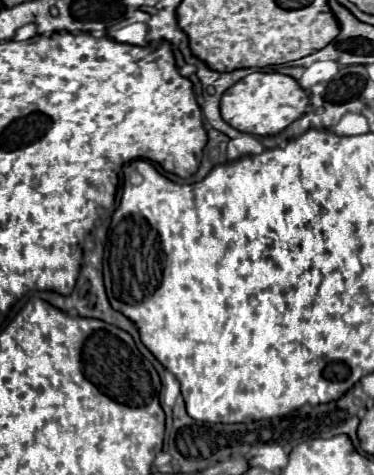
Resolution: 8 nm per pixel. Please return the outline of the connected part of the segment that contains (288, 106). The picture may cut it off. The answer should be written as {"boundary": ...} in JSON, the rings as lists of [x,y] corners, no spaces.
{"boundary":[[[255,71],[235,83],[231,89],[227,89],[221,97],[221,117],[225,123],[235,127],[241,133],[267,137],[281,133],[287,125],[291,125],[295,119],[305,115],[309,107],[307,91],[299,87],[299,83],[281,73],[261,73]]]}

